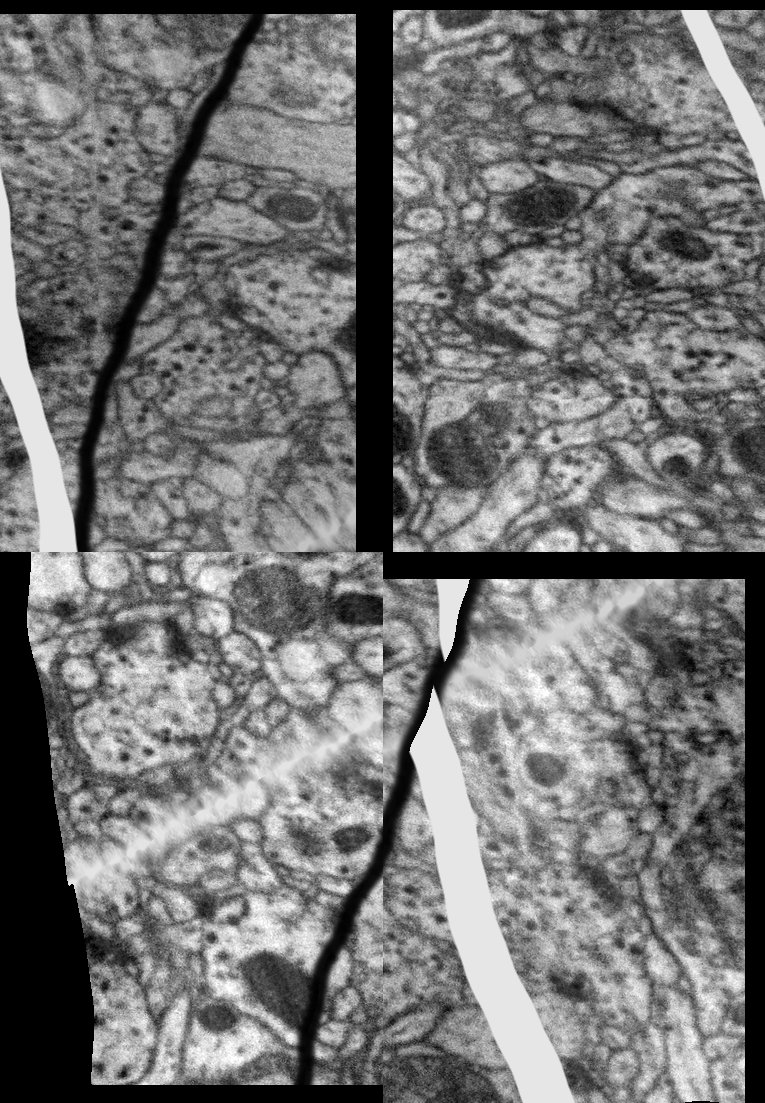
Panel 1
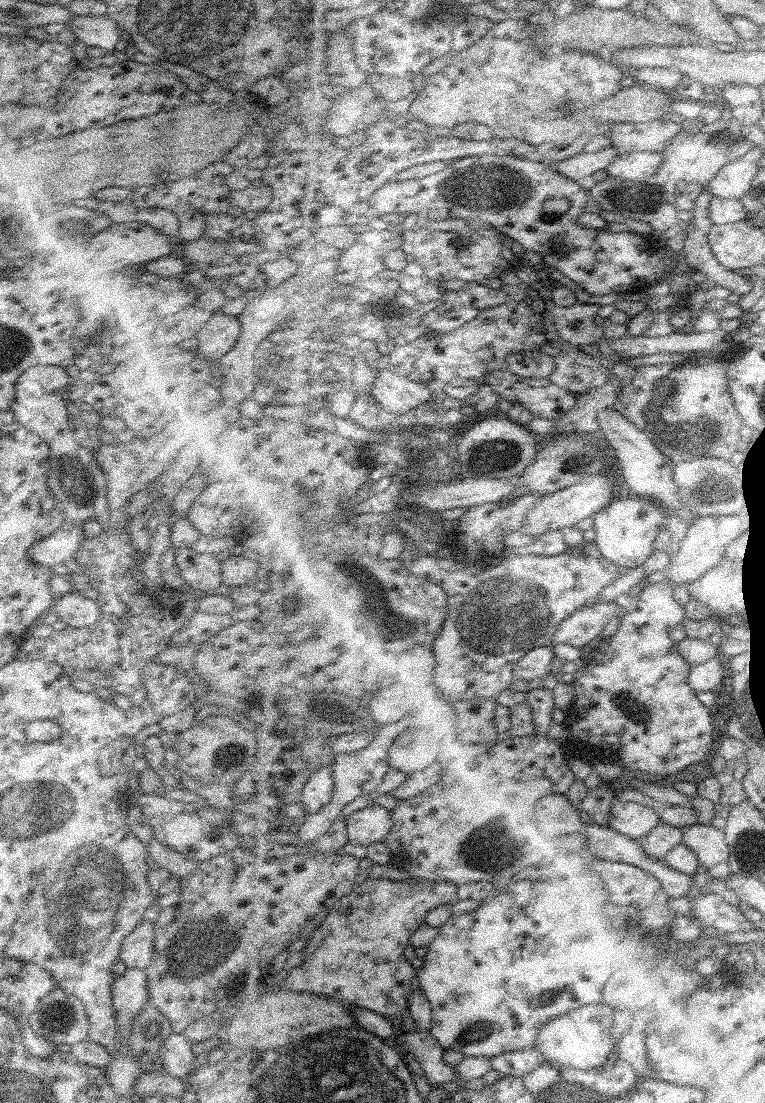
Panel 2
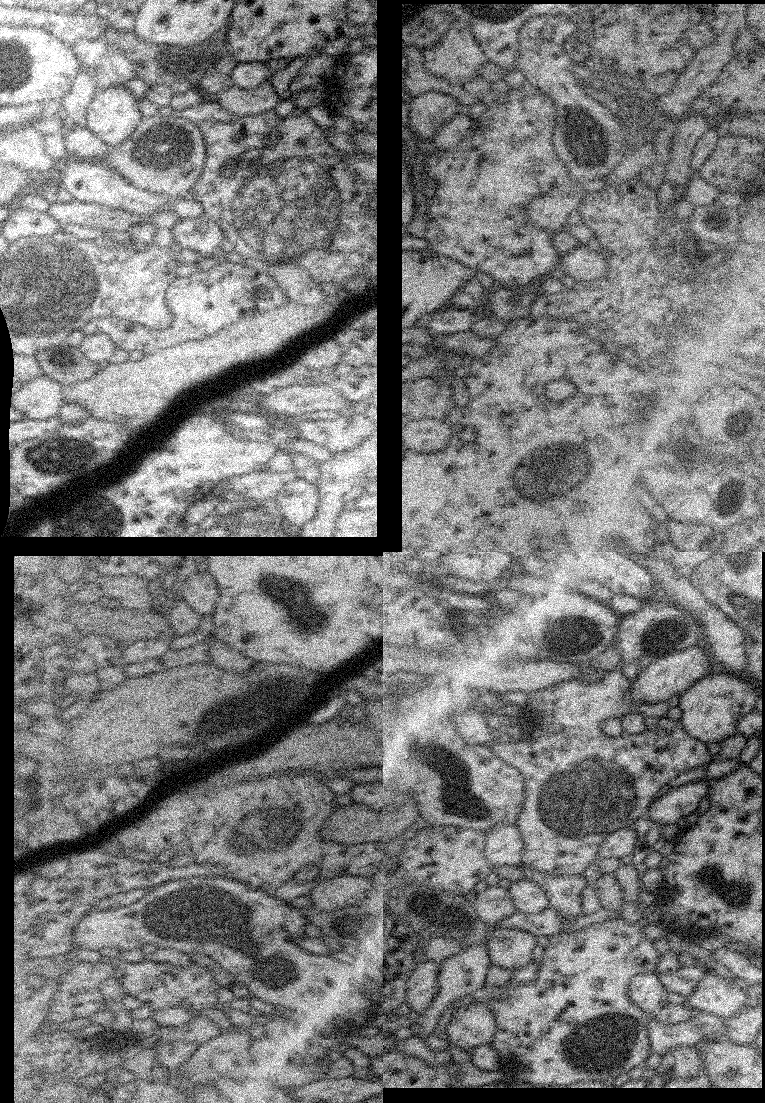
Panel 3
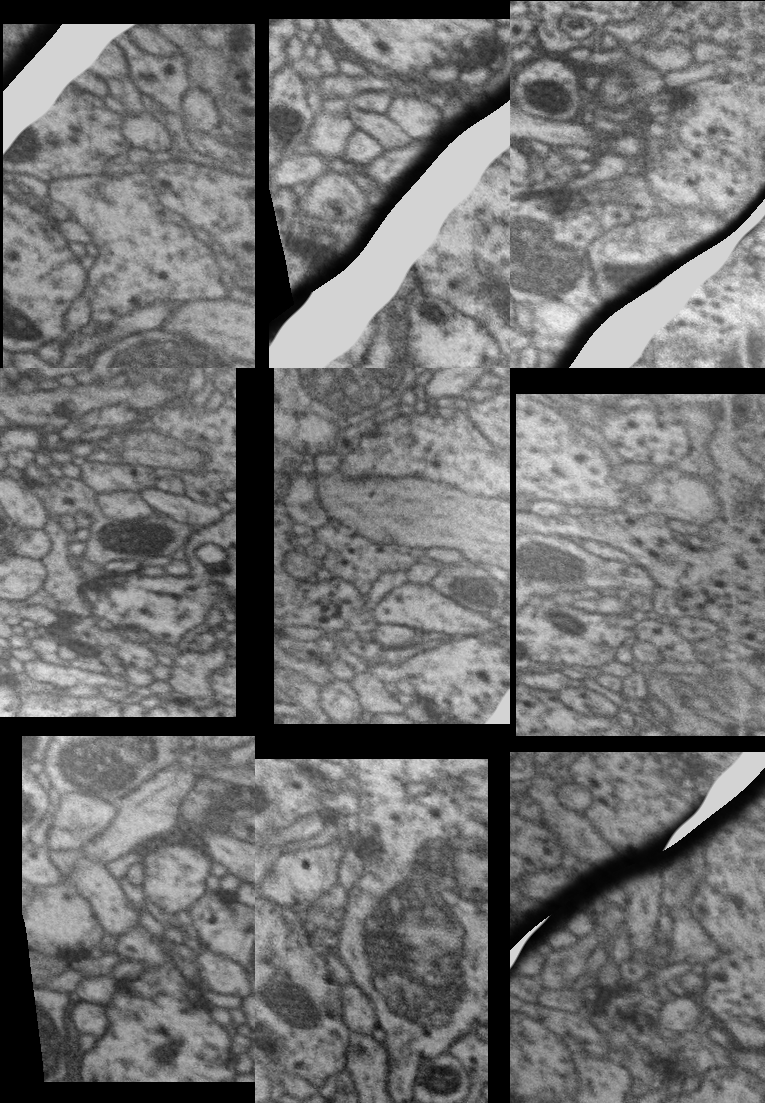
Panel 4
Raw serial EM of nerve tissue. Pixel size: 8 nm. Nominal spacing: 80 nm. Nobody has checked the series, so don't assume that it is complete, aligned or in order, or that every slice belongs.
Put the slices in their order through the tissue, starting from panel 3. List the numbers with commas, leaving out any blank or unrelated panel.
3, 2, 4, 1

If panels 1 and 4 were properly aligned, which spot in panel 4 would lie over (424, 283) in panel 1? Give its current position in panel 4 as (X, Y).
(23, 598)

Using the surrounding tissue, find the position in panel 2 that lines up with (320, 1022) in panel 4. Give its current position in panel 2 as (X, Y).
(172, 967)

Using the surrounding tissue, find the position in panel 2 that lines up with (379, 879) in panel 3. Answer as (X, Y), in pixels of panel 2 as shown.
(666, 155)

